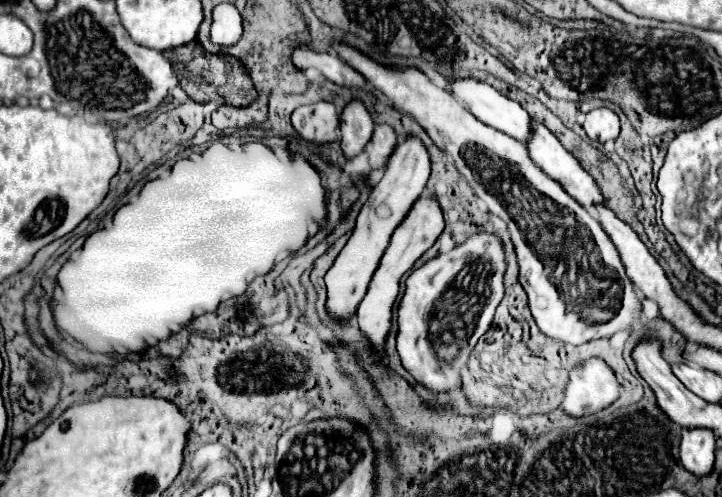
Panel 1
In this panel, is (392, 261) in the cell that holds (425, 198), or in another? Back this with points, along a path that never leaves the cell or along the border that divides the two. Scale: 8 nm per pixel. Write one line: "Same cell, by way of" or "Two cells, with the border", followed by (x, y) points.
Same cell, by way of (409, 230)

